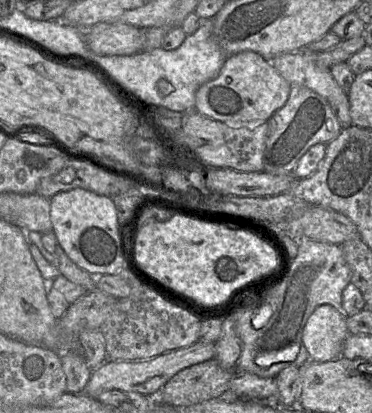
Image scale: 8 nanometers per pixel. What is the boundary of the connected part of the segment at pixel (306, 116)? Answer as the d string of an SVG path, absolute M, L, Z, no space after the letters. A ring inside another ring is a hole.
M291 86L285 105L268 120L269 132L263 156L263 172L292 173L299 159L315 144L328 144L343 130L328 101L304 86Z

